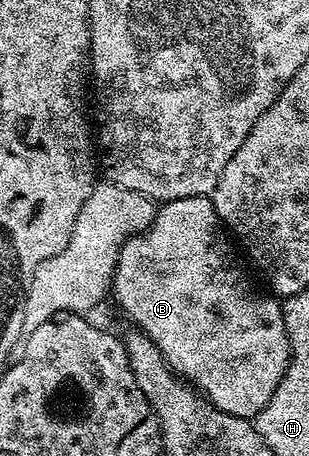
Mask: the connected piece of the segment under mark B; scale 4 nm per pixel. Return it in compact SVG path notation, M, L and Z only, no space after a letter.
M209 196L167 201L155 212L154 222L143 233L129 237L122 245L118 262L114 265L112 297L118 300L119 307L134 320L133 324L146 333L148 339L152 339L152 343L156 343L156 347L162 353L162 358L169 363L171 371L193 386L201 396L213 403L220 411L233 417L253 419L257 417L260 411L264 411L264 407L268 403L268 399L272 399L280 379L284 379L286 369L290 365L290 340L288 339L288 331L284 327L282 301L269 292L263 291L261 293L250 282L250 277L246 274L245 267L238 262L234 249L236 250L235 242L228 236L222 220L218 217L213 200Z

